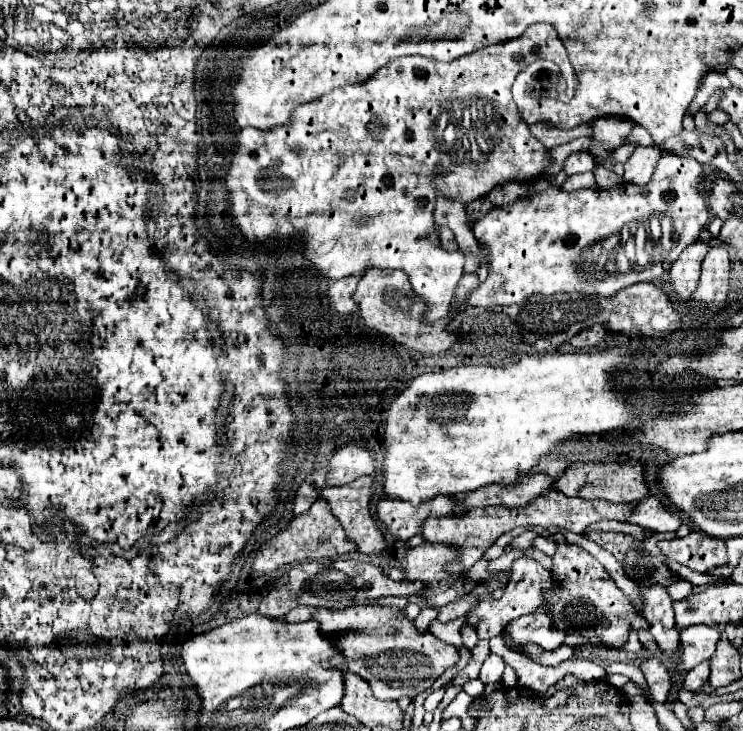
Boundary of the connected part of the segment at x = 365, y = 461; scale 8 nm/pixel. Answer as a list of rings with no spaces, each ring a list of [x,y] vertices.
[[[347,445],[335,453],[329,461],[329,485],[345,485],[359,475],[371,475],[375,471],[373,453],[365,447]]]

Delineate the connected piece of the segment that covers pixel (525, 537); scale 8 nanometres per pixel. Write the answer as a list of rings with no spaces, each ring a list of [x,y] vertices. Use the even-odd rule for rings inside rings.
[[[525,531],[525,533],[521,533],[519,537],[515,537],[513,539],[513,543],[507,547],[507,551],[511,549],[511,547],[517,547],[517,549],[531,549],[531,541],[537,537],[537,533],[531,533],[531,531]]]

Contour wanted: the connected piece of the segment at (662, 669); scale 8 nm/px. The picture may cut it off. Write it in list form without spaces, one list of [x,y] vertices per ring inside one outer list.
[[[657,657],[641,659],[639,669],[643,671],[655,701],[661,701],[661,703],[669,701],[669,693],[671,693],[671,673],[669,673],[669,669]]]

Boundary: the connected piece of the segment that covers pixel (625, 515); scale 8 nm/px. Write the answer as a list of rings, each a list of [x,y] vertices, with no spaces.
[[[615,503],[607,505],[607,519],[615,519],[615,521],[621,521],[621,523],[627,523],[631,513],[633,513],[633,505],[615,505]]]

